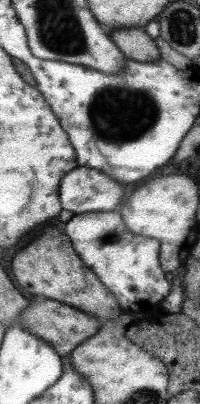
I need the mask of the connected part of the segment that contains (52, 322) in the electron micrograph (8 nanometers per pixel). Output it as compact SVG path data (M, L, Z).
M39 299L19 316L18 325L22 325L31 333L40 337L40 340L48 342L56 350L56 353L62 358L69 358L69 355L87 338L94 336L103 323L95 316L82 312L69 304L61 303L52 299Z

